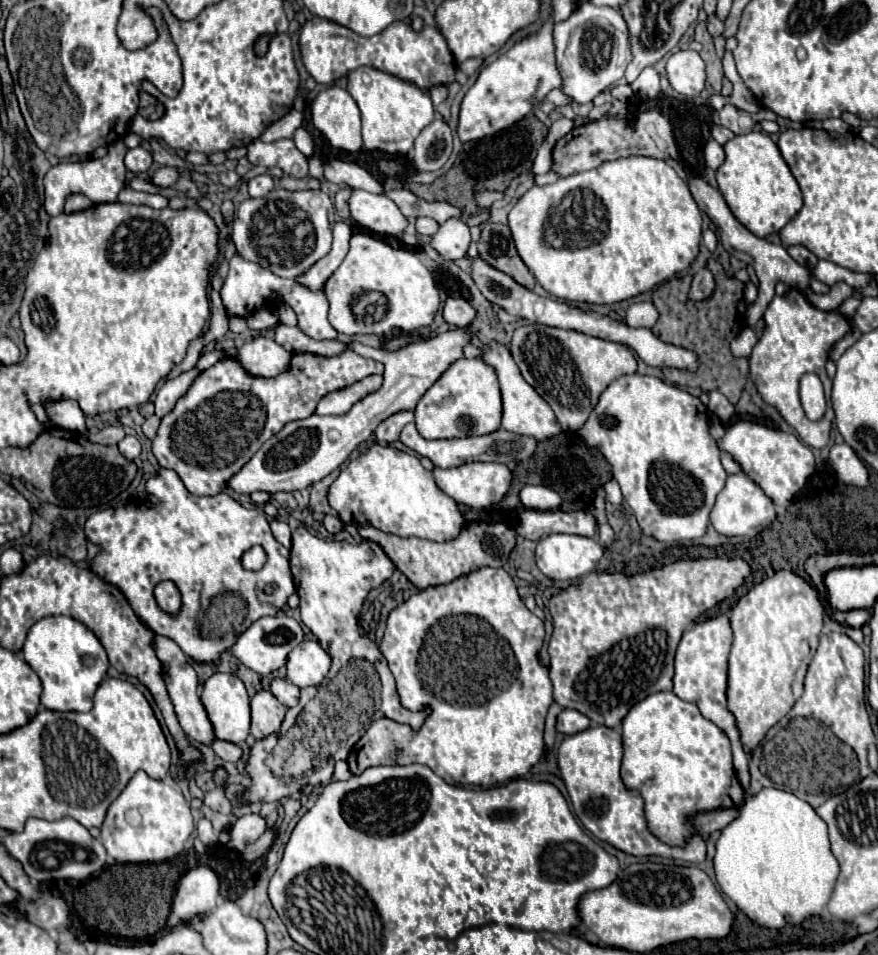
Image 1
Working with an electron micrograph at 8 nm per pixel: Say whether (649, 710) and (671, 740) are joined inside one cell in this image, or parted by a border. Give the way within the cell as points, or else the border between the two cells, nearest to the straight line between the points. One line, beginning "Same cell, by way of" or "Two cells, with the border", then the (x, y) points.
Same cell, by way of (660, 711), (669, 733)

